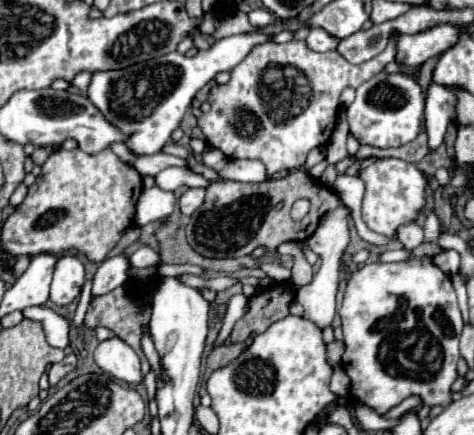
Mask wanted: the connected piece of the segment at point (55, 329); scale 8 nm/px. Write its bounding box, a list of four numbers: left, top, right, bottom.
[23,307,69,349]

